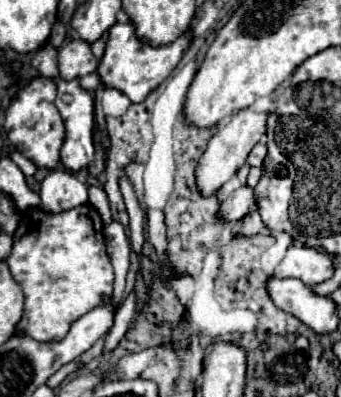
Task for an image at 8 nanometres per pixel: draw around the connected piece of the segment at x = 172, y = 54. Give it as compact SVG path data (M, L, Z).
M132 22L114 24L110 28L110 38L106 42L106 52L102 56L98 76L104 86L112 86L124 92L132 102L142 102L152 90L156 90L170 72L178 66L184 52L190 48L190 30L182 34L178 40L164 44L164 46L148 46L136 36L136 28Z

